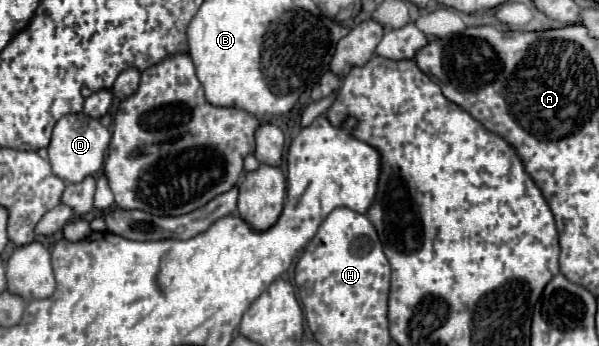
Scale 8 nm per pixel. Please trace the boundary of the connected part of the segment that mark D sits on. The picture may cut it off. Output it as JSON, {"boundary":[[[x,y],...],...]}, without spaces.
{"boundary":[[[68,114],[62,116],[52,132],[52,142],[48,144],[48,158],[52,172],[64,182],[82,182],[86,176],[94,176],[104,166],[104,154],[110,142],[110,132],[94,118],[86,114]]]}

